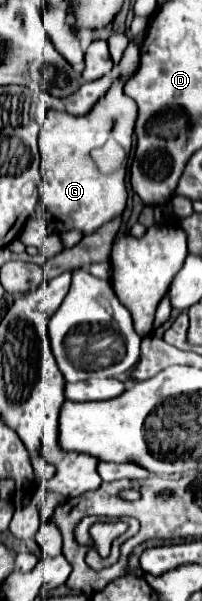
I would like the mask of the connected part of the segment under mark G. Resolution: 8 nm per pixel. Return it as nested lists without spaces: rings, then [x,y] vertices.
[[[121,78],[121,82],[117,82],[117,86],[113,86],[113,90],[109,90],[109,94],[105,94],[105,98],[101,98],[101,102],[97,102],[91,112],[83,116],[73,116],[69,112],[51,110],[41,126],[39,170],[43,182],[47,184],[47,192],[51,192],[47,194],[49,198],[45,198],[45,206],[47,212],[55,218],[57,232],[61,232],[63,228],[67,230],[71,226],[71,230],[79,228],[83,234],[91,234],[125,210],[125,168],[119,168],[111,174],[103,174],[91,158],[91,150],[103,146],[113,136],[117,144],[121,144],[125,150],[131,150],[129,146],[133,136],[133,124],[137,118],[137,104],[123,94],[125,80],[127,78]]]

